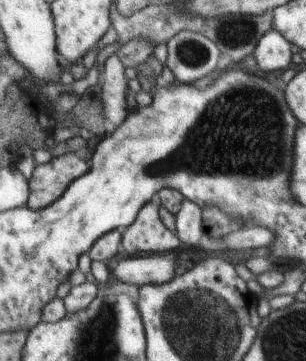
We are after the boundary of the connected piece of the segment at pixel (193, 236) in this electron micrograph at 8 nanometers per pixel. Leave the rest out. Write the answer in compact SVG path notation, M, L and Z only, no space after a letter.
M189 199L181 203L180 211L175 215L176 231L181 243L186 245L199 245L200 237L207 231L203 221L203 211L198 205L193 204Z

